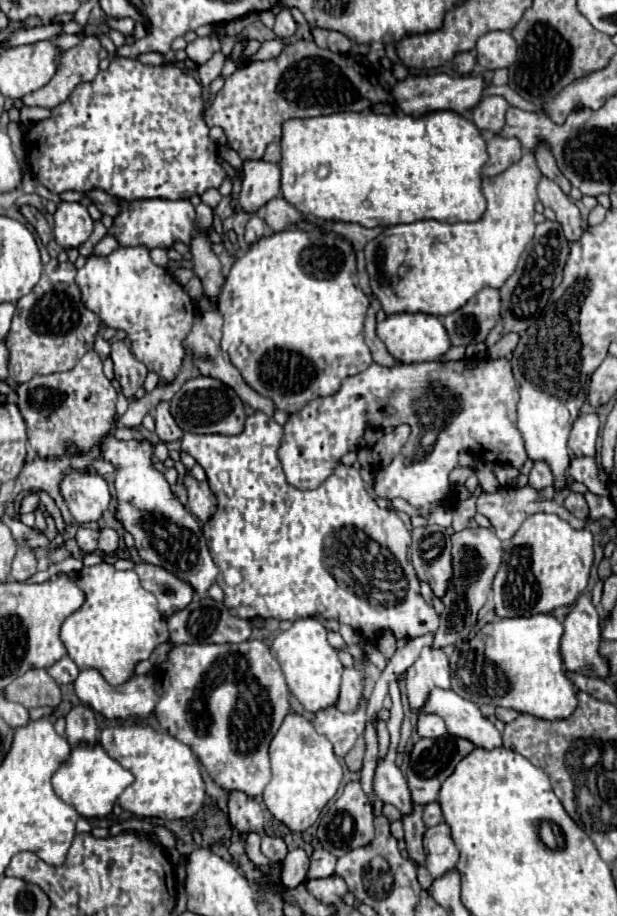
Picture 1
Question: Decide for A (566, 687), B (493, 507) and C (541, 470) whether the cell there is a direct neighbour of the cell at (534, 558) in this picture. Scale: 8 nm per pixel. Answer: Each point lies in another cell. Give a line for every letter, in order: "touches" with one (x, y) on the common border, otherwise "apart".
A: touches (523, 616)
B: touches (546, 512)
C: apart

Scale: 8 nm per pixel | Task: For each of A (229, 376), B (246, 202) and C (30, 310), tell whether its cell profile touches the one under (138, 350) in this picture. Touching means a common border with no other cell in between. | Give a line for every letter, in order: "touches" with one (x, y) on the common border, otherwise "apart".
A: touches (188, 333)
B: apart
C: touches (83, 302)

